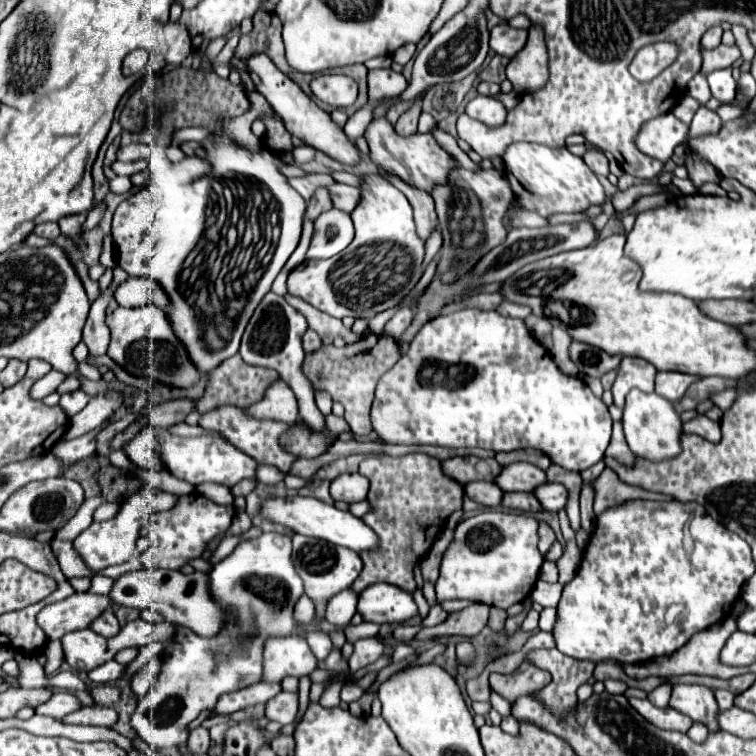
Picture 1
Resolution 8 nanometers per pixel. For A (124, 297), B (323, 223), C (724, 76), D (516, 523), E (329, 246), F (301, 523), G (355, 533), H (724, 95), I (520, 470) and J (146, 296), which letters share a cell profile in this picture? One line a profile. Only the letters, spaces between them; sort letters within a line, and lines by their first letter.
A J
B E
C H
D
F G
I

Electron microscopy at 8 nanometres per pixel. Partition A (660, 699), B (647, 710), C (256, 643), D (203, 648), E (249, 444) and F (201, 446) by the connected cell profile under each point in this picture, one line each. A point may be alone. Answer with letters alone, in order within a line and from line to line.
A
B
C D
E
F

